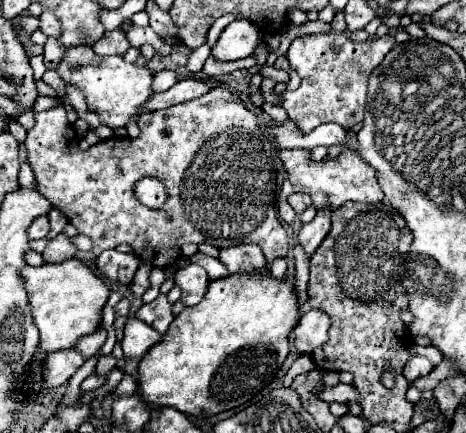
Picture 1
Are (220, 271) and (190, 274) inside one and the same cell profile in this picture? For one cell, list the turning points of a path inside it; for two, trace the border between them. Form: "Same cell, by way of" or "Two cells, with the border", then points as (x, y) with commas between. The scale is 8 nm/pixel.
Two cells, with the border (190, 263), (197, 264), (198, 266), (204, 268), (204, 270), (208, 273), (209, 279), (211, 281)

